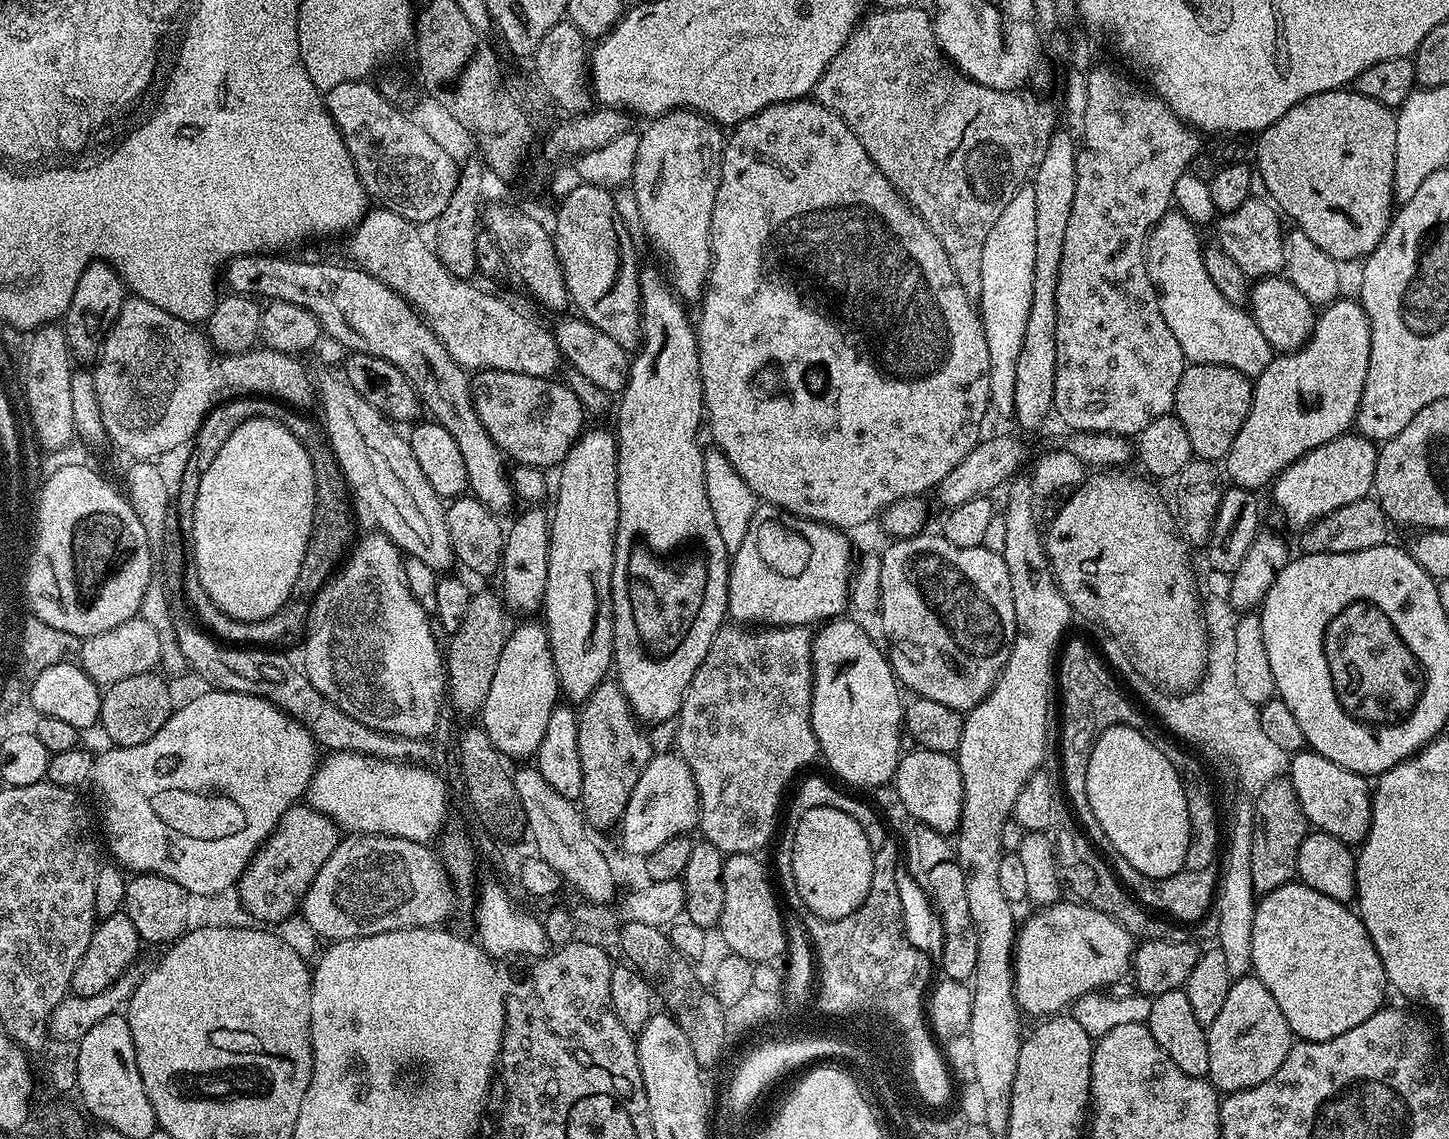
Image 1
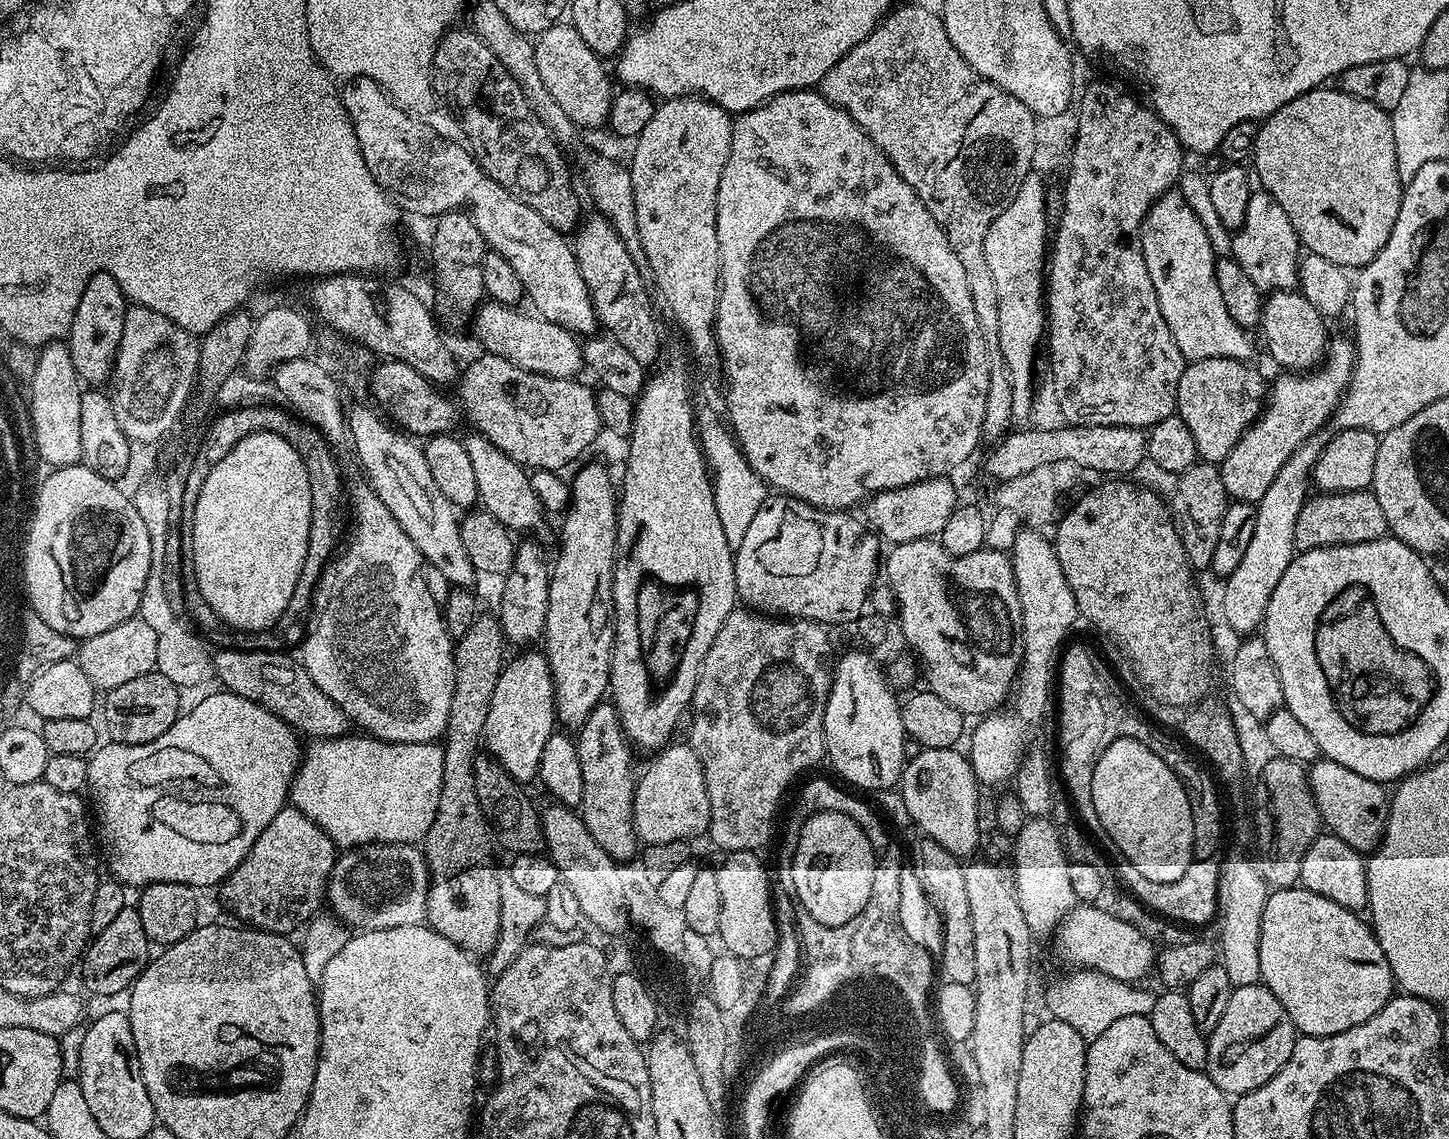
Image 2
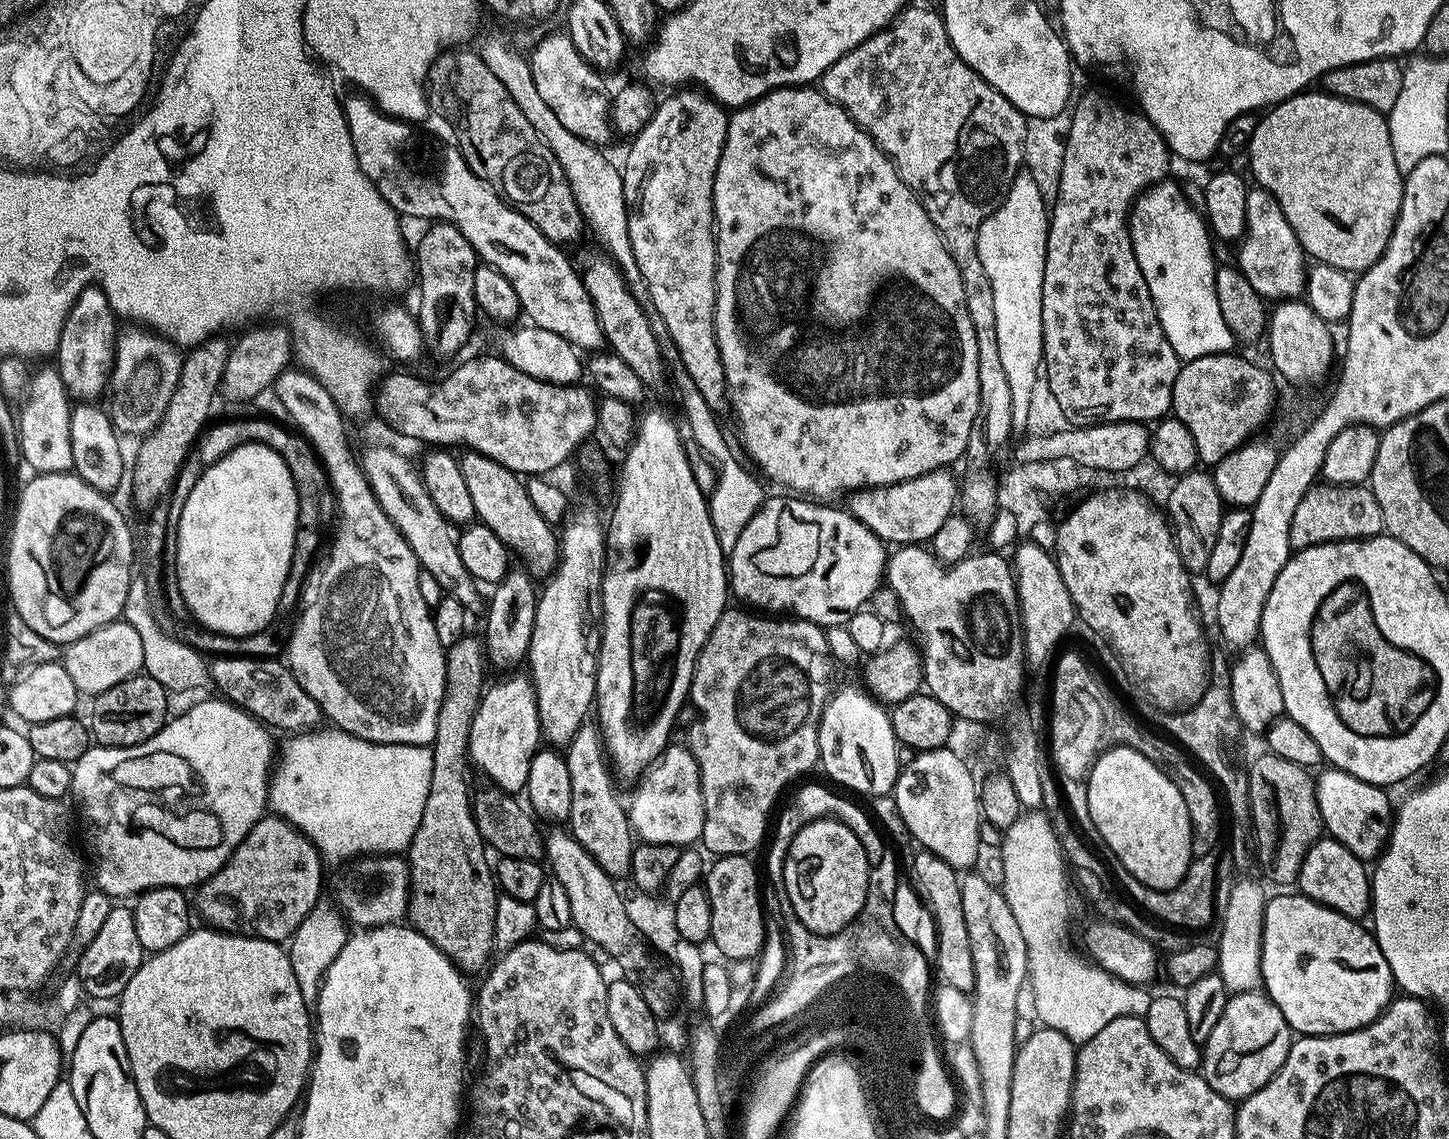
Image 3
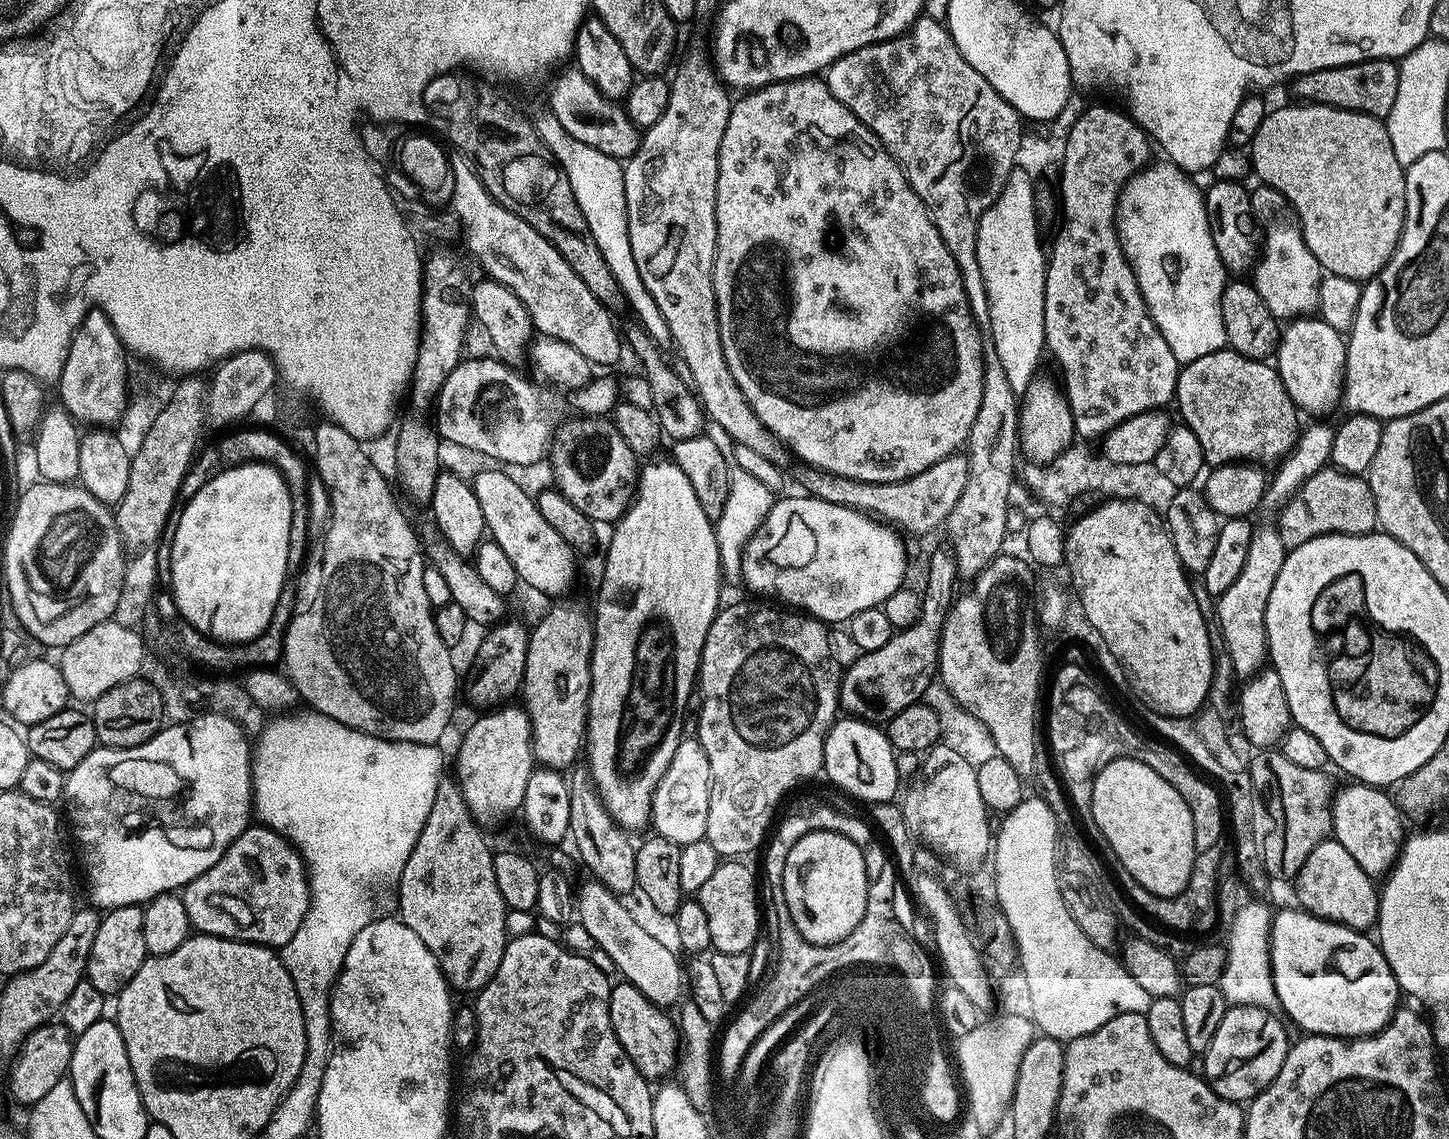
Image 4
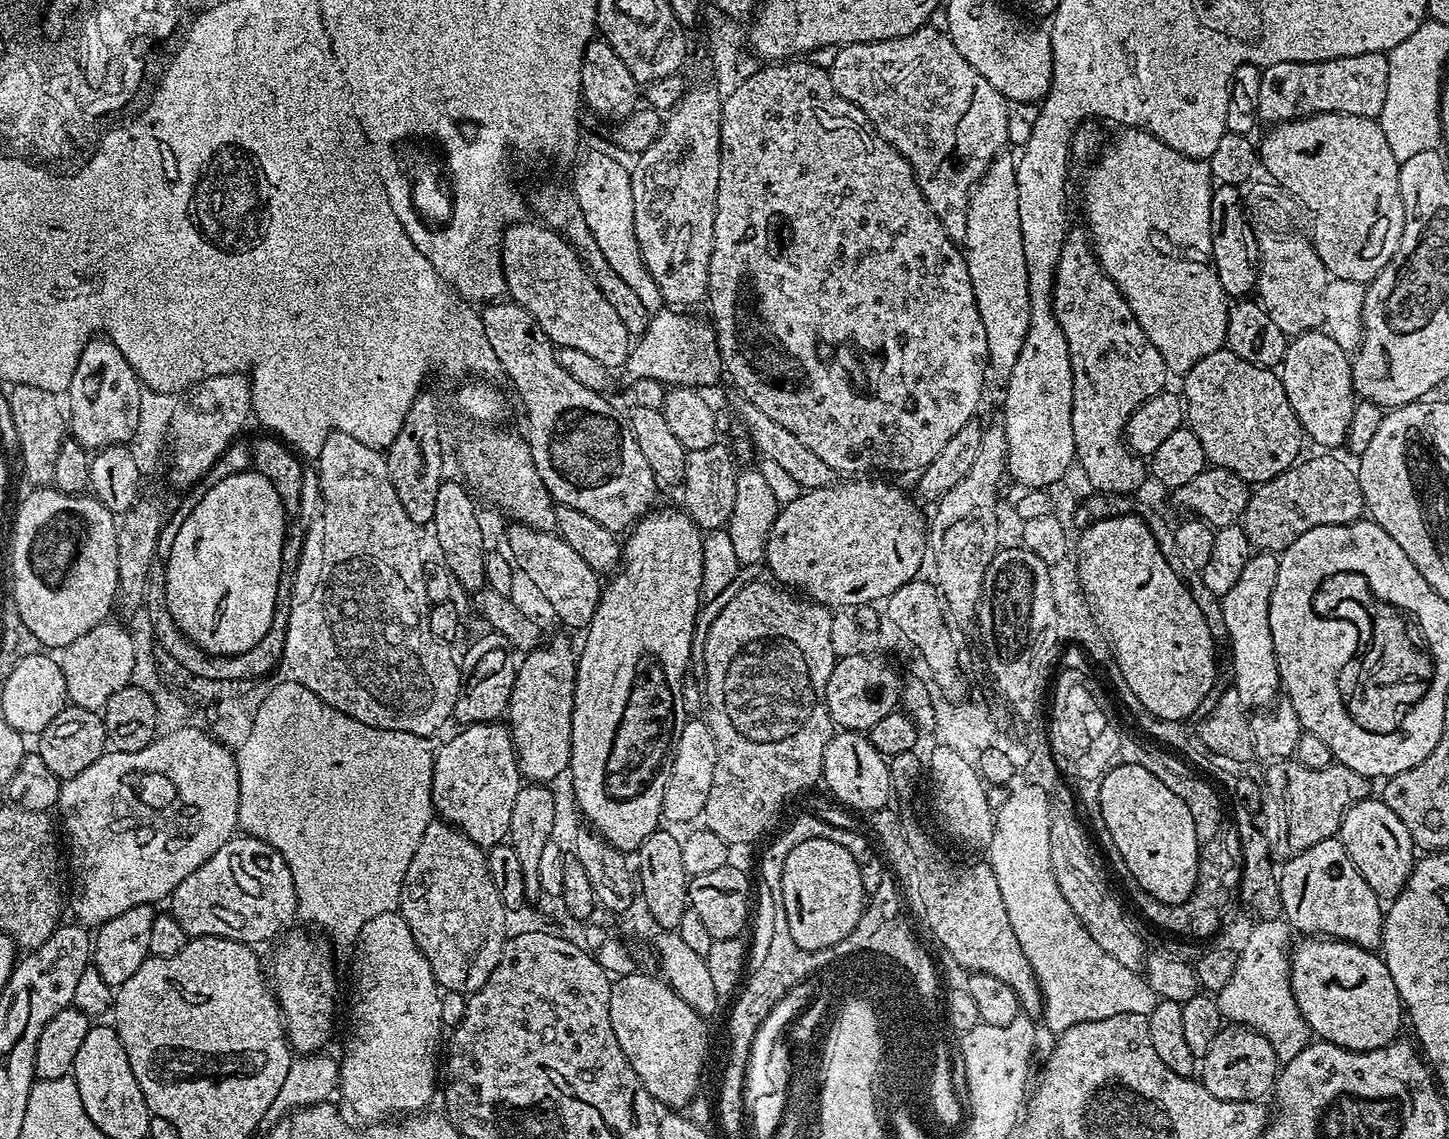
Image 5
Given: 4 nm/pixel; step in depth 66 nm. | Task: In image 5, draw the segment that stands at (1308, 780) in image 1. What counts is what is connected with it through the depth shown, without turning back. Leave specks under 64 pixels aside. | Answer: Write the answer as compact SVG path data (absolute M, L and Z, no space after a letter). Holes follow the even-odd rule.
M1369 798L1360 800L1350 808L1340 823L1338 839L1346 850L1350 862L1366 878L1370 890L1379 896L1381 901L1391 902L1408 886L1414 867L1414 845L1410 830L1402 826L1402 818L1384 804L1383 799Z

